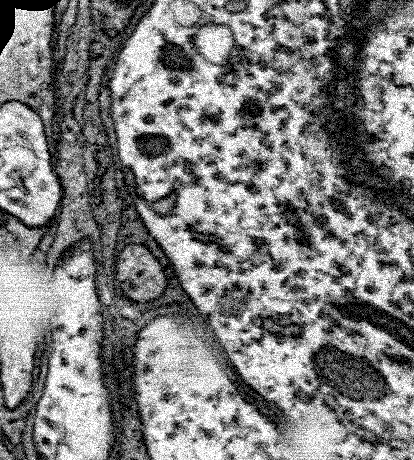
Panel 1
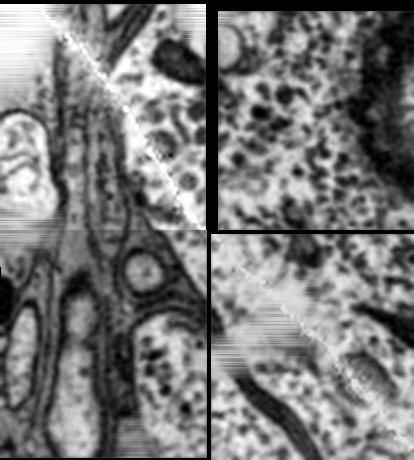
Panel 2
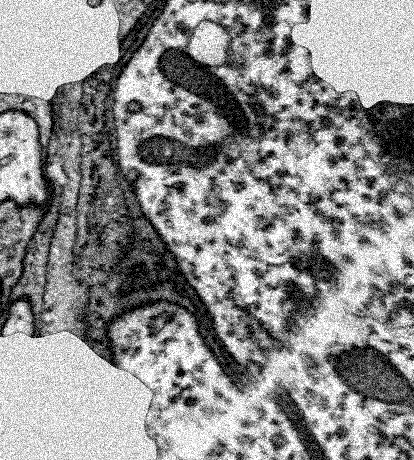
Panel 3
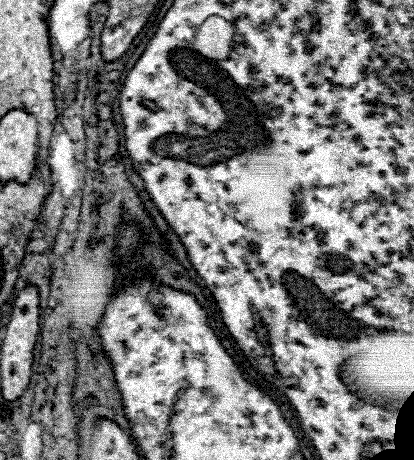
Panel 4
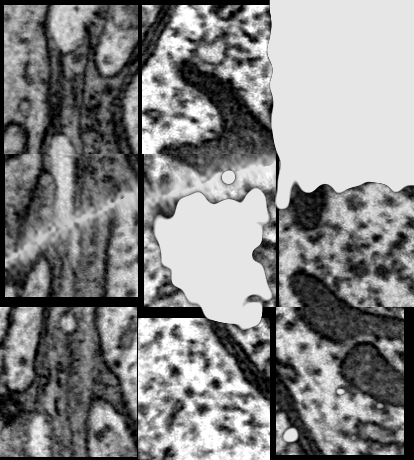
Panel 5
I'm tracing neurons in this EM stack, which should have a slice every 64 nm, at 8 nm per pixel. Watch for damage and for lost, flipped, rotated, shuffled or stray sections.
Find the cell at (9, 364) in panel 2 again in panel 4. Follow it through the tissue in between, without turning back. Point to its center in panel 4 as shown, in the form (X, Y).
(19, 338)

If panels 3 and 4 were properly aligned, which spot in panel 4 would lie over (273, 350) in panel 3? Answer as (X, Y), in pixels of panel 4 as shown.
(275, 343)

